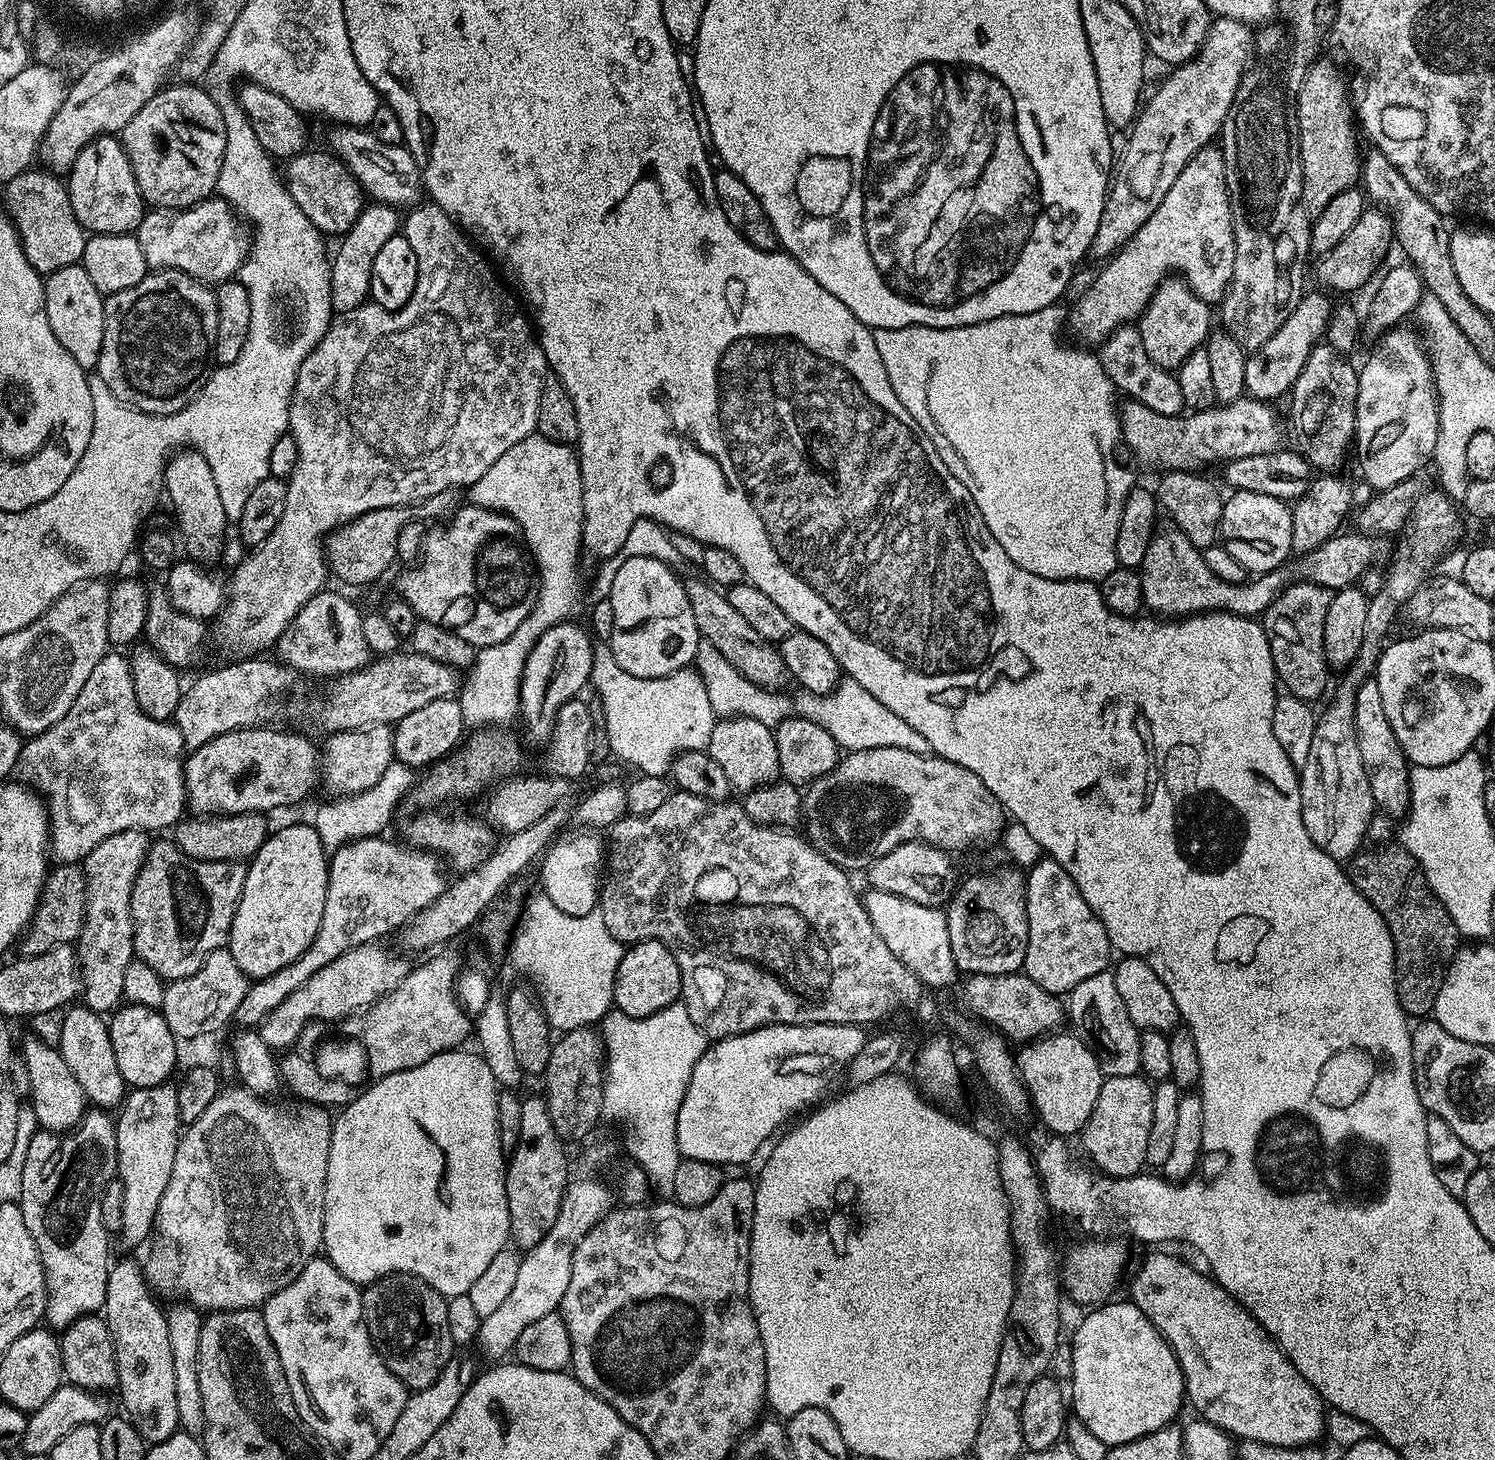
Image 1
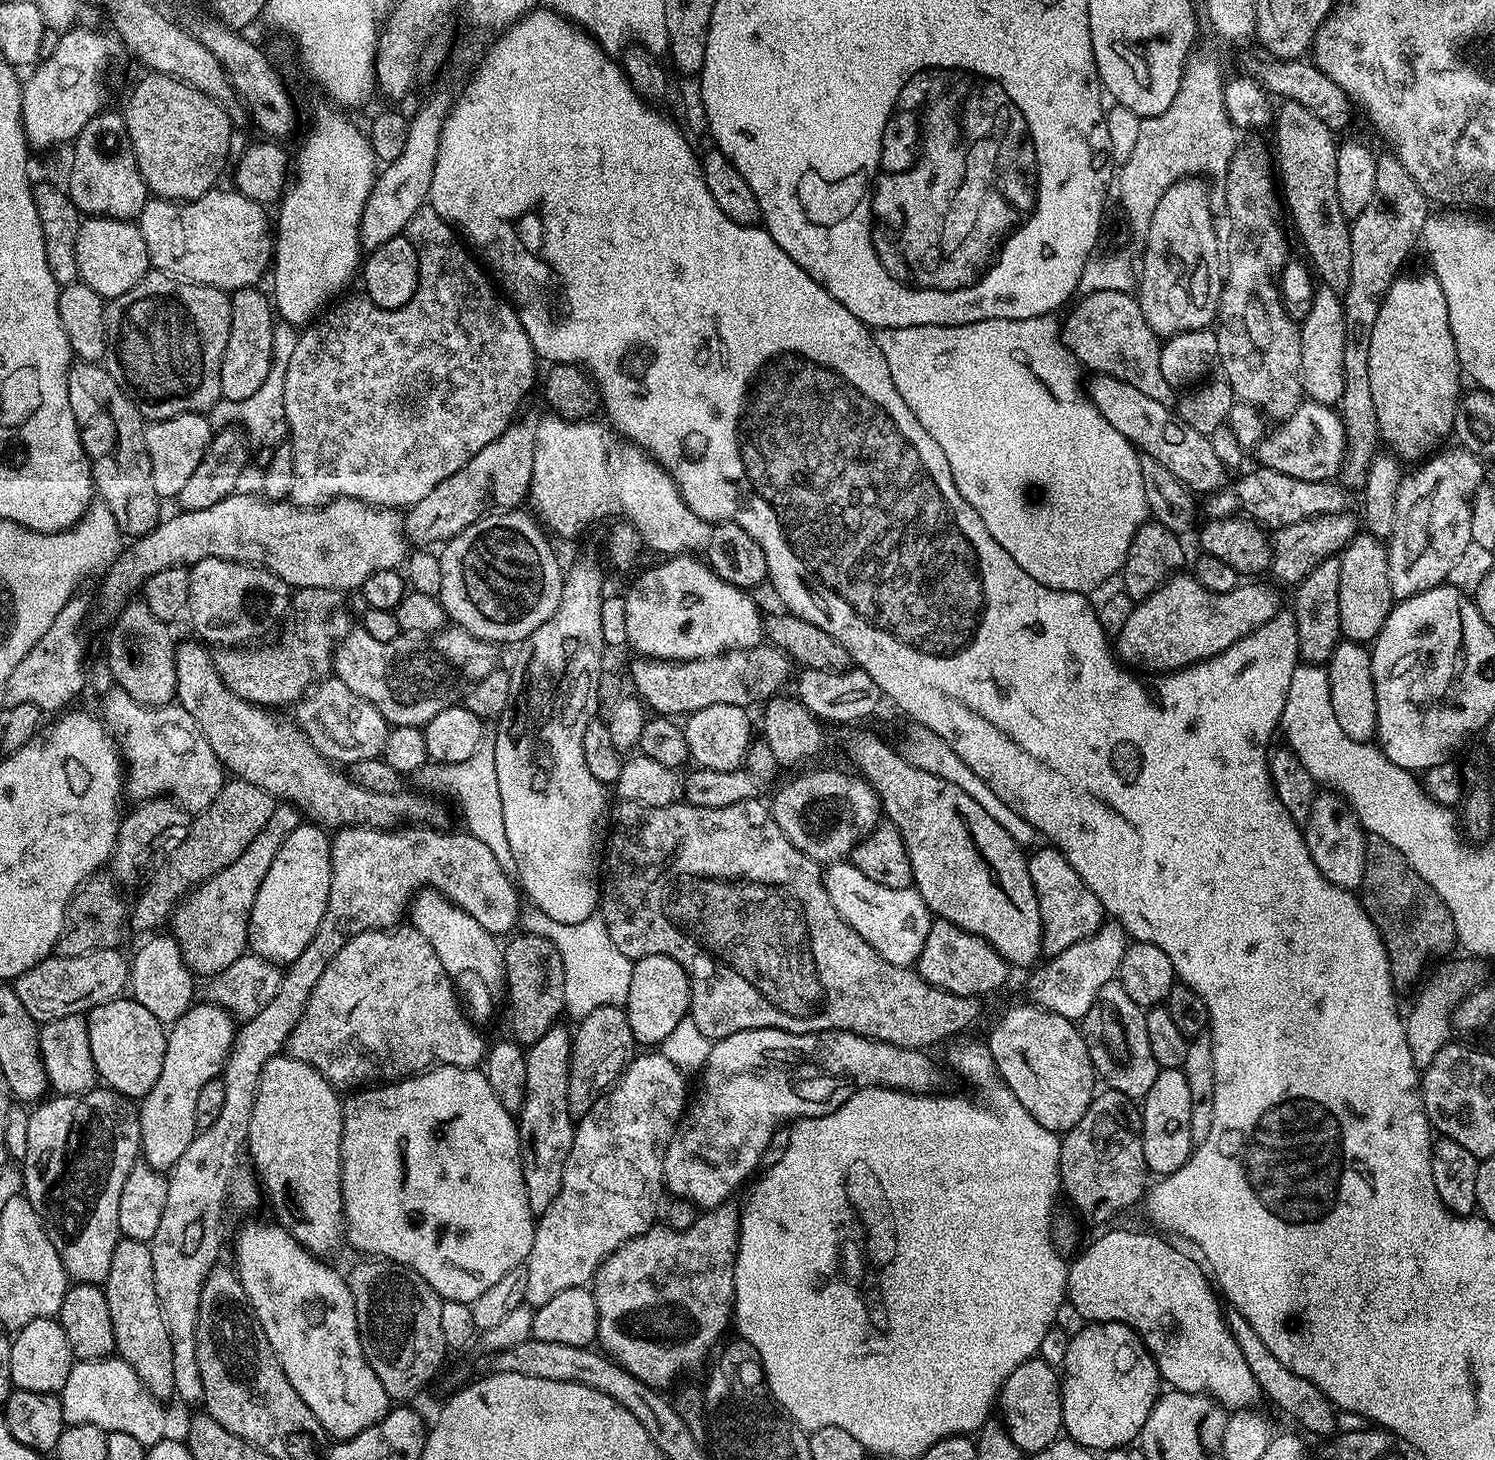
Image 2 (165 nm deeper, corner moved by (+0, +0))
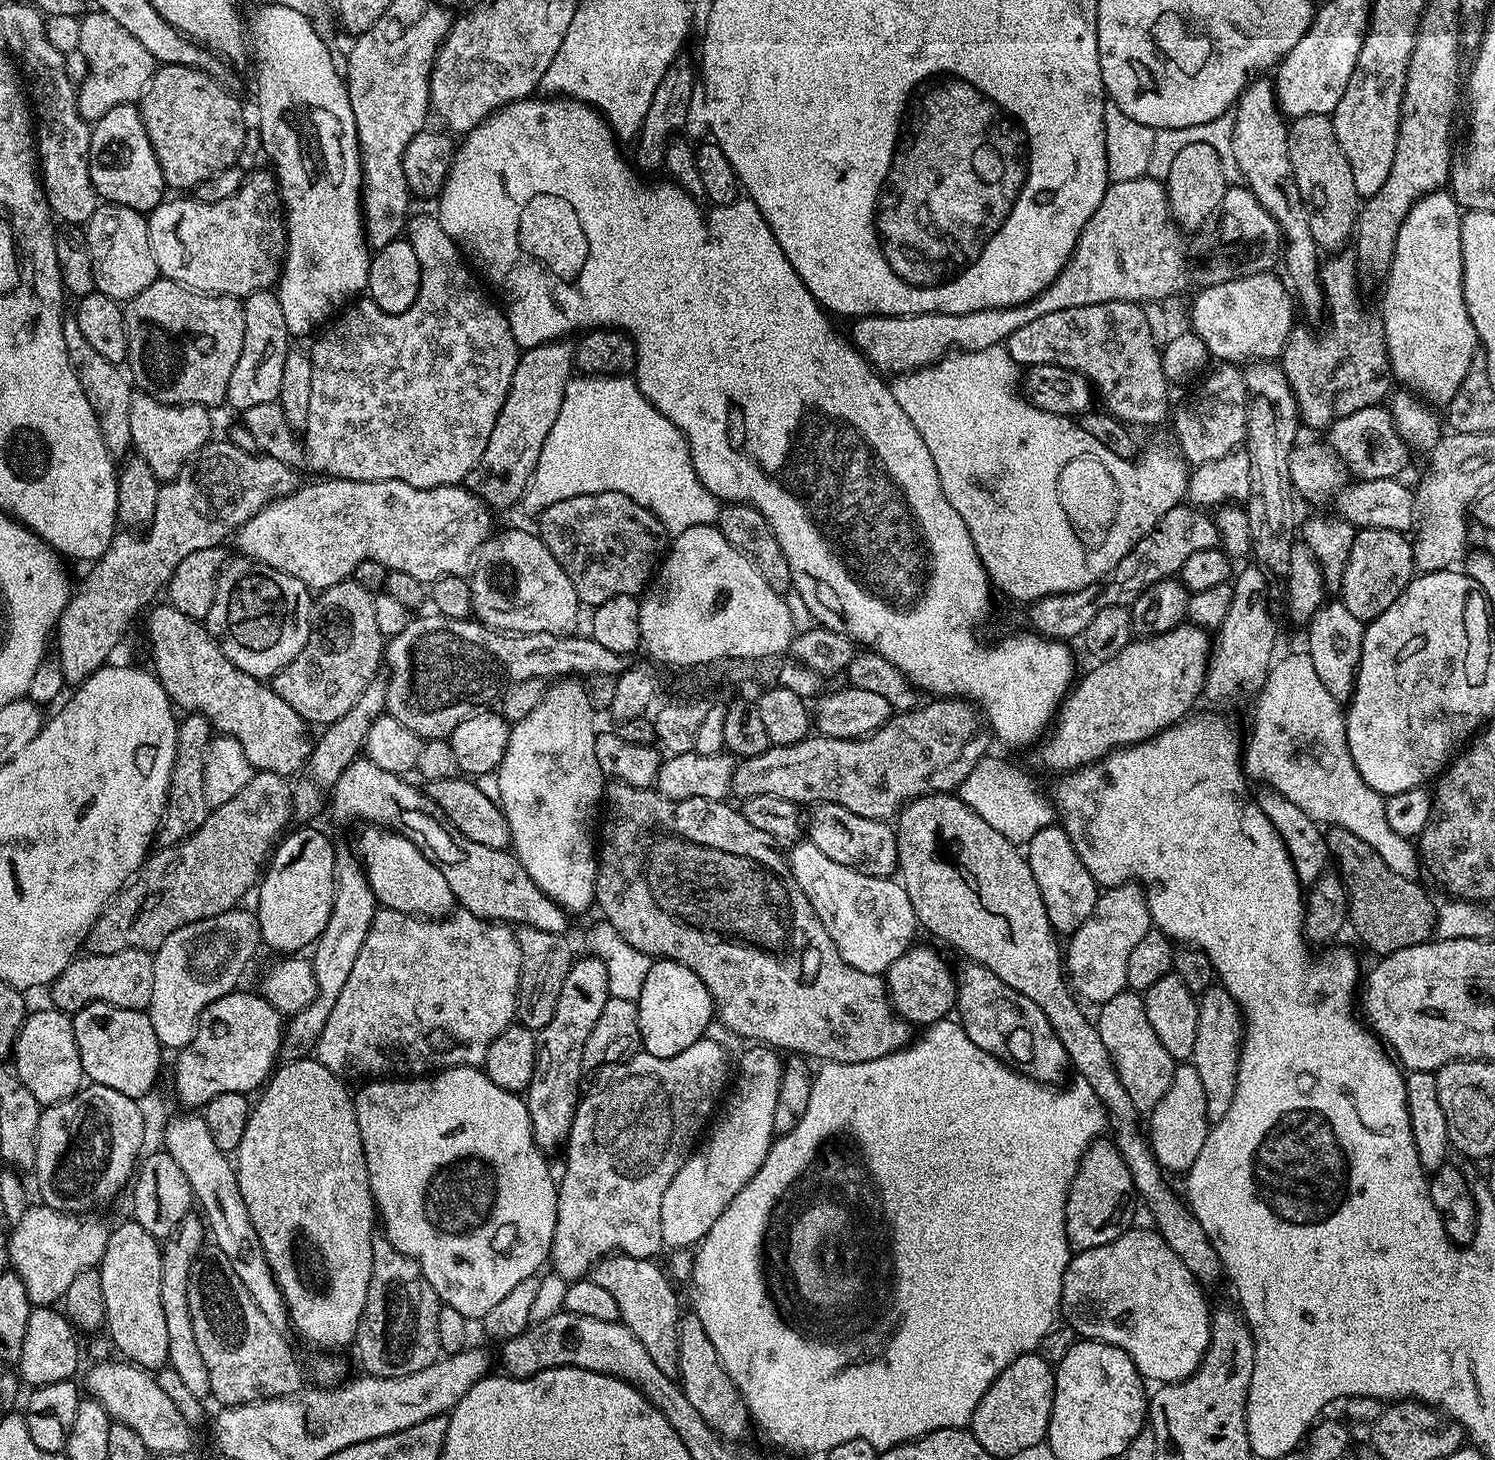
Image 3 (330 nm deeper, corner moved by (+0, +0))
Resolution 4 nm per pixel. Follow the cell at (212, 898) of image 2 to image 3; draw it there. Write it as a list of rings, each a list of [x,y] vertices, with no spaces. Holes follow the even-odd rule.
[[[387,679],[372,680],[370,686],[366,686],[366,690],[362,690],[358,702],[354,702],[354,706],[350,706],[350,710],[346,710],[346,714],[342,714],[342,718],[338,718],[333,724],[327,725],[321,731],[324,733],[321,734],[320,740],[318,736],[318,739],[313,743],[312,755],[307,763],[307,767],[312,768],[313,781],[297,779],[292,784],[292,814],[297,821],[299,819],[300,822],[315,821],[312,819],[320,812],[320,792],[316,789],[316,784],[321,784],[325,790],[331,789],[338,782],[338,778],[347,764],[361,755],[364,739],[368,737],[370,726],[374,726],[376,719],[385,715],[388,707],[386,702],[387,689]]]

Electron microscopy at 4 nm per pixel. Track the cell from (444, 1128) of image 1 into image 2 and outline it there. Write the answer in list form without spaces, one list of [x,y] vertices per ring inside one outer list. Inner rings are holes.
[[[479,1067],[431,1068],[409,1080],[397,1080],[383,1086],[368,1086],[356,1090],[343,1101],[344,1129],[340,1147],[340,1177],[342,1178],[342,1198],[344,1199],[344,1223],[347,1243],[356,1248],[365,1248],[372,1258],[392,1260],[395,1264],[418,1272],[444,1300],[471,1304],[490,1286],[495,1286],[510,1270],[521,1267],[527,1261],[536,1237],[536,1220],[530,1210],[530,1198],[526,1198],[526,1182],[522,1174],[520,1157],[520,1133],[513,1113],[507,1112],[498,1102],[490,1082]]]

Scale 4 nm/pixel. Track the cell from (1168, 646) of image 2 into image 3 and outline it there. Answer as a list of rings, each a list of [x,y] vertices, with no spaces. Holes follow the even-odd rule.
[[[1185,622],[1174,630],[1166,630],[1166,634],[1134,638],[1126,650],[1122,650],[1122,654],[1099,661],[1092,666],[1096,668],[1090,669],[1084,677],[1081,675],[1075,681],[1074,687],[1060,703],[1050,735],[1039,745],[1041,762],[1055,774],[1067,774],[1093,764],[1117,748],[1141,744],[1162,730],[1171,728],[1173,724],[1179,724],[1197,707],[1196,699],[1201,699],[1204,679],[1208,673],[1208,657],[1213,647],[1213,641],[1205,629]]]

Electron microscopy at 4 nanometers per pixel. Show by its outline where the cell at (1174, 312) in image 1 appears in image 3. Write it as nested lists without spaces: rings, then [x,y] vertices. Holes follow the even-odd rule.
[[[1194,142],[1194,146],[1186,146],[1174,158],[1174,163],[1170,165],[1170,174],[1166,181],[1168,189],[1168,210],[1173,220],[1181,229],[1192,228],[1199,230],[1209,223],[1220,210],[1220,203],[1226,191],[1226,181],[1222,162],[1218,158],[1214,146],[1206,146],[1206,142]]]

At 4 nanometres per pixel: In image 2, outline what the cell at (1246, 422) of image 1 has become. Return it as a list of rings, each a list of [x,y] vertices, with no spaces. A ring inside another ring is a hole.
[[[1305,399],[1290,418],[1279,421],[1256,445],[1254,455],[1259,463],[1270,470],[1302,478],[1306,482],[1331,481],[1344,465],[1344,452],[1348,449],[1344,423],[1335,407]]]

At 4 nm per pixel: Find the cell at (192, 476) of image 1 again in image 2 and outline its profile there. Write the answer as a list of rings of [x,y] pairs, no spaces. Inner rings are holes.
[[[183,412],[174,418],[151,421],[145,427],[144,433],[146,434],[146,450],[150,450],[154,490],[162,498],[168,498],[168,496],[176,498],[182,486],[189,481],[191,474],[206,455],[214,435],[213,425],[207,415],[198,412]]]

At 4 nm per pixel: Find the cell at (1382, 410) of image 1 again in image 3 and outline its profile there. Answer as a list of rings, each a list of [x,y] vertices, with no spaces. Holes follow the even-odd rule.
[[[1437,190],[1429,196],[1423,196],[1416,205],[1406,214],[1406,222],[1402,222],[1402,230],[1398,230],[1398,242],[1394,246],[1394,258],[1392,265],[1388,267],[1384,284],[1384,301],[1378,308],[1379,315],[1384,322],[1385,344],[1388,347],[1389,366],[1391,368],[1391,379],[1397,385],[1411,390],[1417,396],[1428,401],[1433,406],[1447,406],[1458,394],[1458,386],[1462,386],[1462,378],[1466,378],[1466,370],[1470,370],[1472,360],[1478,354],[1478,341],[1474,322],[1470,322],[1470,314],[1466,310],[1466,298],[1464,297],[1464,279],[1462,278],[1462,230],[1460,229],[1460,217],[1462,209],[1452,197],[1451,191]]]

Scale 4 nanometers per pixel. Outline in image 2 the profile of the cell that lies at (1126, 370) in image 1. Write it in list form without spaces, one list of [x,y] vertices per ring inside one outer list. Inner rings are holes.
[[[1105,286],[1099,292],[1082,296],[1080,305],[1068,316],[1068,324],[1066,320],[1066,343],[1072,355],[1085,369],[1093,368],[1093,373],[1130,382],[1130,386],[1142,390],[1154,402],[1171,405],[1178,392],[1162,374],[1159,362],[1162,340],[1146,322],[1139,299],[1133,293],[1108,290]]]

